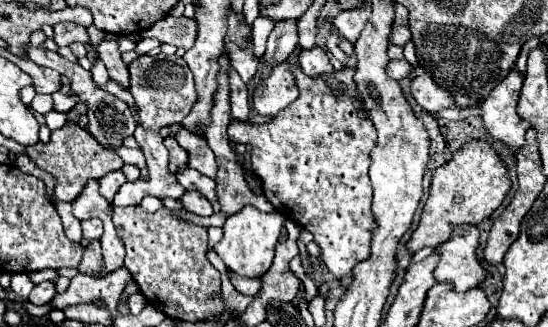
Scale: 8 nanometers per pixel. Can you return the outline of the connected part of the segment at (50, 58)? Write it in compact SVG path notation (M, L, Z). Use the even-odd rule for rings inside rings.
M28 44L26 52L28 52L26 56L28 56L32 62L36 62L38 66L52 68L52 70L56 70L56 72L60 72L60 74L64 74L64 76L70 78L70 88L74 90L74 94L76 94L80 100L88 102L88 114L86 114L86 116L88 116L88 124L86 124L86 132L88 132L100 146L104 146L106 150L110 150L110 148L120 148L122 142L124 142L124 138L128 138L128 136L134 134L136 120L134 120L130 108L128 108L122 100L118 100L116 96L100 90L100 88L92 82L92 76L90 76L88 70L84 70L80 64L74 64L74 62L70 62L70 60L64 60L58 52L52 52L52 50L46 50L46 48L36 48L36 46Z

